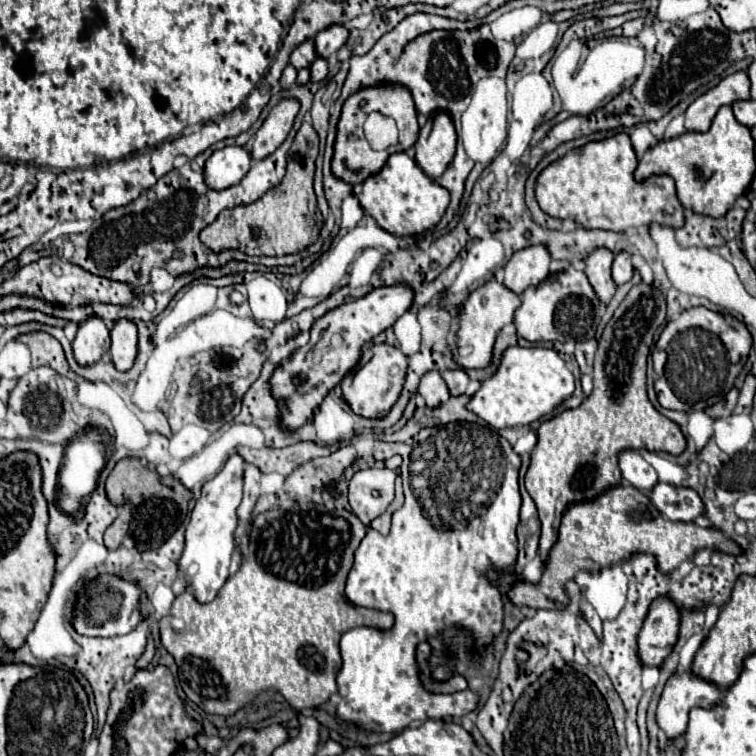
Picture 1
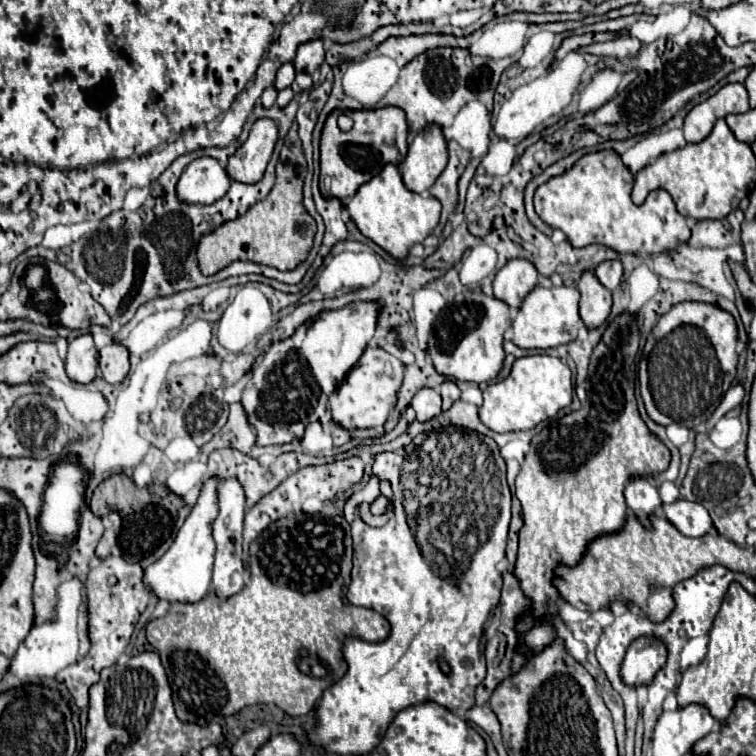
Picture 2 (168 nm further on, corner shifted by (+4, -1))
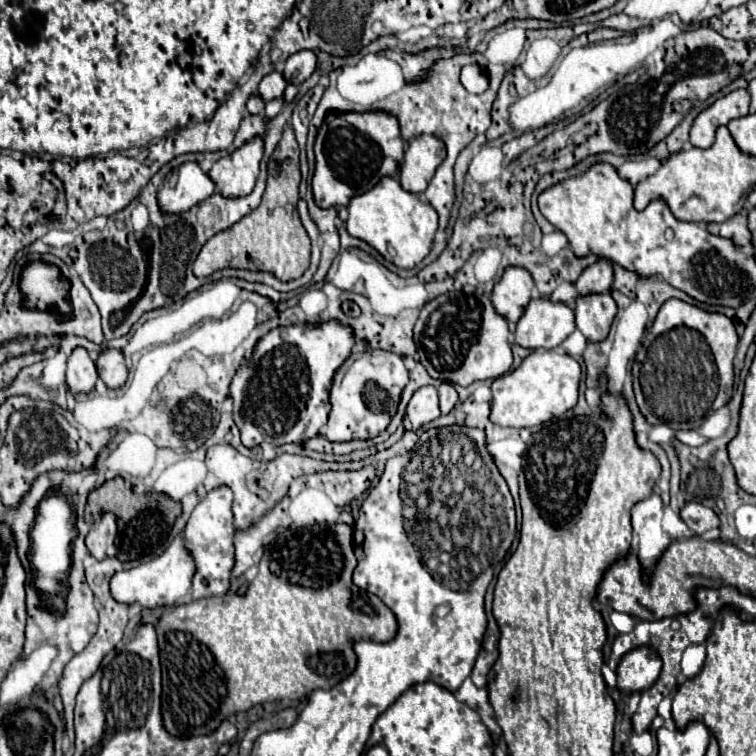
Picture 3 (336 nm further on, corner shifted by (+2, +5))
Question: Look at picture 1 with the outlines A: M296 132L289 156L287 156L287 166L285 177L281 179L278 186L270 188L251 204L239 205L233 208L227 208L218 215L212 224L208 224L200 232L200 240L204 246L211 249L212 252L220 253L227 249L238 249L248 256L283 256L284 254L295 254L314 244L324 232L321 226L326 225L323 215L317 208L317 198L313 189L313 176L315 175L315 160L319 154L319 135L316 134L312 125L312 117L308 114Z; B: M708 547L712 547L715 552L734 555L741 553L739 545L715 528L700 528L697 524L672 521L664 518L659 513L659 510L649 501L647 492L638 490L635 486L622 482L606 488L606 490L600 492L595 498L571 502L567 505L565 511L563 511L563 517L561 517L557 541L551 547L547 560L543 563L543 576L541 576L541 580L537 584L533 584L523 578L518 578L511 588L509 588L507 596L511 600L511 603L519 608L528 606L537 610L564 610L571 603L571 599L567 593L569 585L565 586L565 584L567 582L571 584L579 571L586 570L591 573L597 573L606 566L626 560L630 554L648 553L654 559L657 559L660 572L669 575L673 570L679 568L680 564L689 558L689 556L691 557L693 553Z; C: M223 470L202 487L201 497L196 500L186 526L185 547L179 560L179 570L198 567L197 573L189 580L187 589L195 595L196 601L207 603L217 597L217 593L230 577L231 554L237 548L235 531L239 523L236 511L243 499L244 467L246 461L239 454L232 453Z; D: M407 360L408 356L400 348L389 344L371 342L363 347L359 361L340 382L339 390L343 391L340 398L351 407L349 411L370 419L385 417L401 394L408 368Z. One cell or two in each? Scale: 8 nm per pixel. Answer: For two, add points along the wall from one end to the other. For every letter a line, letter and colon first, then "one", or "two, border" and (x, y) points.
A: one
B: one
C: one
D: one

